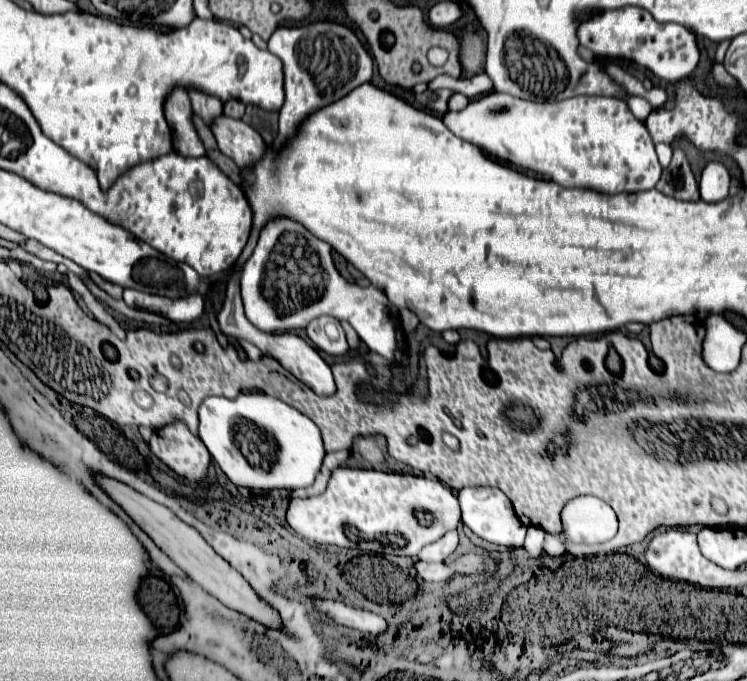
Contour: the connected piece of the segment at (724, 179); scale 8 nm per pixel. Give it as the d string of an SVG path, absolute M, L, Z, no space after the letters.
M709 163L703 169L701 181L699 181L701 199L707 203L727 199L729 197L729 183L731 183L731 177L725 171L725 165L723 163Z

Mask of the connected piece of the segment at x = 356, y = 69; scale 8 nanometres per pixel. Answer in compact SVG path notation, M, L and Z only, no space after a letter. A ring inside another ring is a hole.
M317 21L299 27L277 27L277 31L269 39L269 51L283 61L285 69L285 103L281 107L275 147L279 147L297 131L303 117L345 97L357 85L371 79L373 59L359 37L353 33L353 29L343 23ZM329 47L341 47L341 55Z

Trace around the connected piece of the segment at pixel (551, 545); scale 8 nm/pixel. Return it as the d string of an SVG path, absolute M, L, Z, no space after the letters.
M547 535L545 549L547 549L547 553L551 553L551 555L563 555L563 553L565 553L563 539L561 539L561 537L557 537L557 535Z

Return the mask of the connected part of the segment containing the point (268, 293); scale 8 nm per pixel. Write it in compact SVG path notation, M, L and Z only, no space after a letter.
M275 219L263 227L253 255L239 269L239 287L245 315L261 331L303 329L315 317L331 315L349 321L371 351L393 359L397 343L391 315L397 309L379 289L347 283L333 265L331 247L295 221Z

